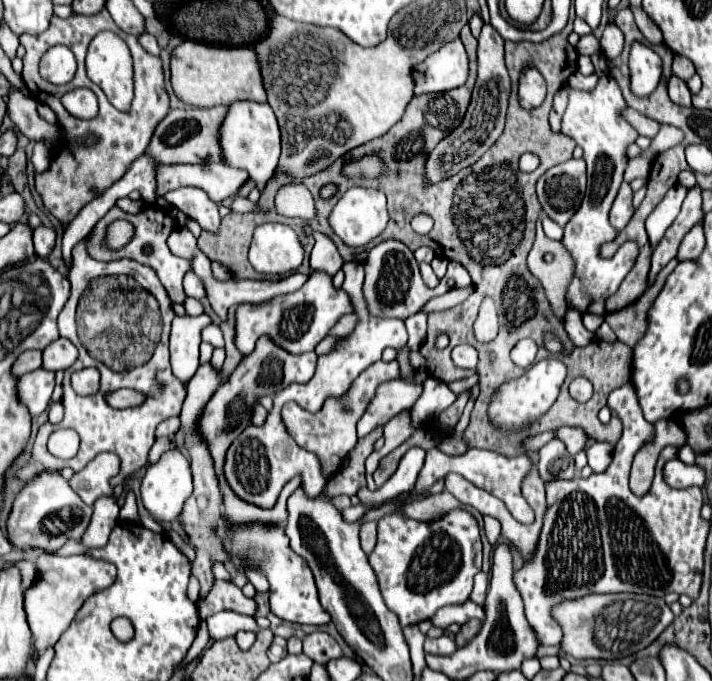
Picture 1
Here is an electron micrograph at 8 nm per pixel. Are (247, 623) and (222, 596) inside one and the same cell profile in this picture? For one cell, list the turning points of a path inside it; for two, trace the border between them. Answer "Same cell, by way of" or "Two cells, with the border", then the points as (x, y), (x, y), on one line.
Two cells, with the border (218, 613), (223, 611), (232, 611), (235, 613), (253, 616)

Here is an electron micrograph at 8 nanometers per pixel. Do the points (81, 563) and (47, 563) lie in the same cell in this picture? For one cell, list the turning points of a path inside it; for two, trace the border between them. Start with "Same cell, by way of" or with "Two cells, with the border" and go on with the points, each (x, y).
Same cell, by way of (64, 563)

